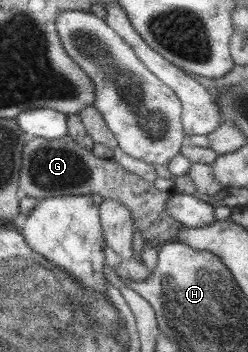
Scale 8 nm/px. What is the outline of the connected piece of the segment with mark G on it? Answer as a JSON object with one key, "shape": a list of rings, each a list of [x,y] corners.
{"shape":[[[69,135],[58,139],[32,138],[22,150],[22,161],[18,180],[18,198],[28,199],[32,202],[43,200],[47,197],[64,197],[65,195],[91,195],[98,194],[105,200],[119,201],[129,212],[135,221],[135,234],[138,242],[145,242],[149,247],[159,247],[160,244],[171,243],[179,229],[184,227],[166,213],[166,202],[172,197],[173,191],[157,191],[147,182],[146,177],[139,177],[127,172],[121,165],[112,159],[98,159],[89,149],[83,149],[77,145]]]}

